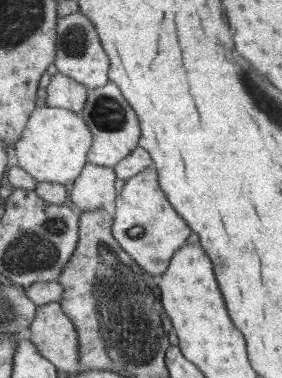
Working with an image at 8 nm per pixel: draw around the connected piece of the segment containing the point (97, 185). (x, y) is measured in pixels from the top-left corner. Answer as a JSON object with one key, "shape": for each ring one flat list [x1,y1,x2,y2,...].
{"shape":[[88,163,69,187,71,205,79,212,112,208,117,200,115,171]]}

